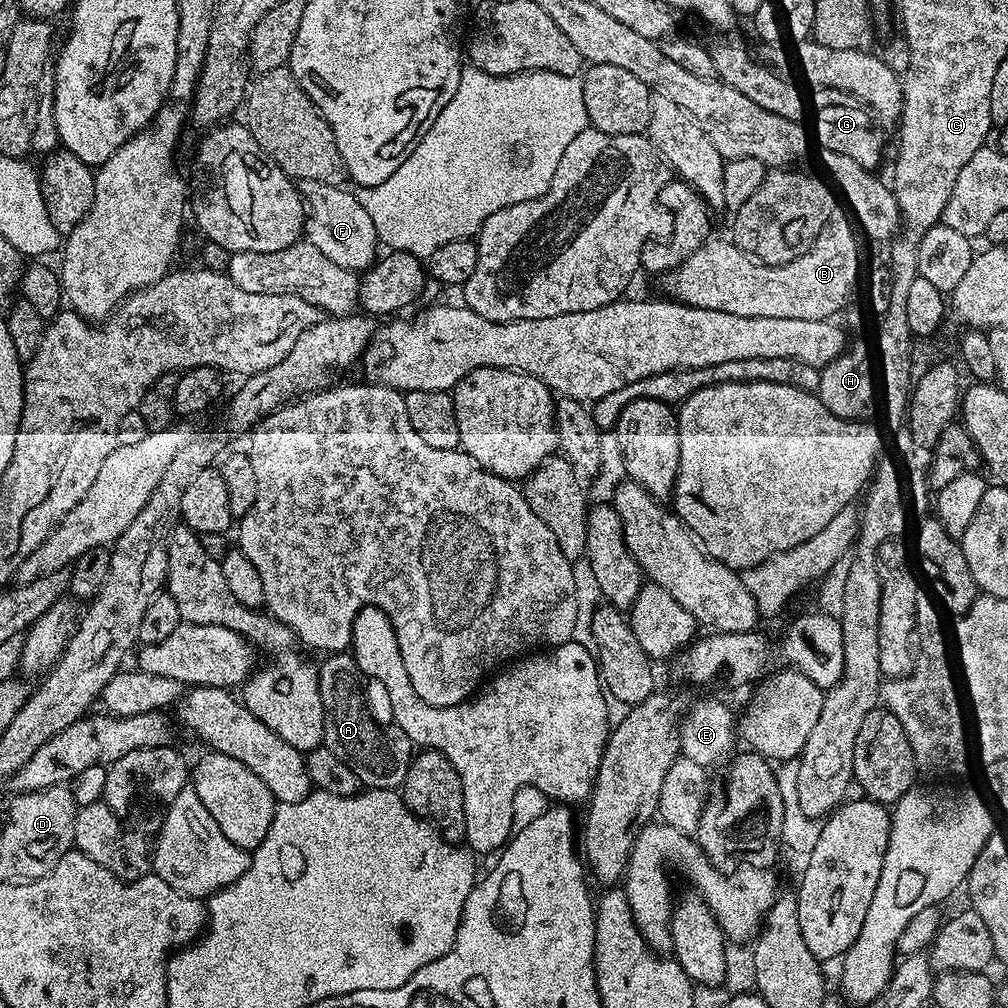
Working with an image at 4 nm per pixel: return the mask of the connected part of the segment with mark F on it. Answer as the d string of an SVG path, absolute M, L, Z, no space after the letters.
M299 181L300 196L304 200L303 235L307 243L318 246L330 262L342 266L348 272L363 273L365 268L372 267L378 259L378 241L374 222L370 222L370 214L358 202L355 191L339 184L327 184L326 182Z

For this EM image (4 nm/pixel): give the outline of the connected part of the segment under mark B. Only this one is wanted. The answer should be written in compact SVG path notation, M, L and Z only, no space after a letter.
M832 211L811 246L798 258L794 258L794 262L785 264L763 264L761 260L743 252L731 239L709 238L701 248L694 250L694 254L690 254L678 267L667 273L667 295L680 304L689 304L702 310L722 310L726 314L738 314L742 318L827 320L835 317L835 312L847 302L848 295L860 276L860 240L856 237L857 225L853 217L847 211L844 212Z

